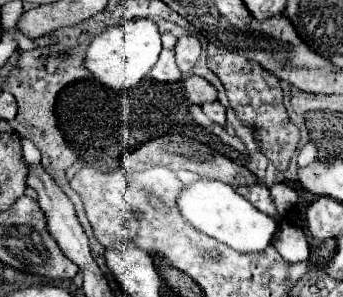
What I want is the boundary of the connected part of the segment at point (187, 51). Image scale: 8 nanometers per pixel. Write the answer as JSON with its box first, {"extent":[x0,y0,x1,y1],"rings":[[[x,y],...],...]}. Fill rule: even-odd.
{"extent":[174,34,200,72],"rings":[[[194,34],[180,36],[178,42],[176,42],[176,46],[174,46],[174,52],[176,52],[178,68],[182,72],[188,72],[188,70],[192,70],[192,66],[200,58],[200,40]]]}

